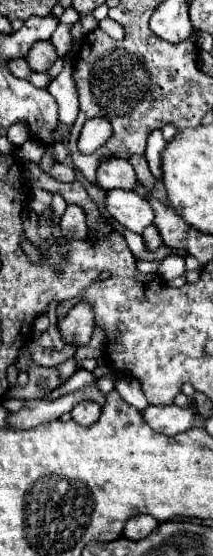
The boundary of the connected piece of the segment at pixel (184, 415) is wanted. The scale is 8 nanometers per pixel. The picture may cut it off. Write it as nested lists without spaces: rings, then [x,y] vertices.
[[[149,405],[141,413],[143,413],[143,417],[151,429],[165,433],[169,437],[191,429],[193,419],[195,419],[193,409],[177,407],[177,405]]]

